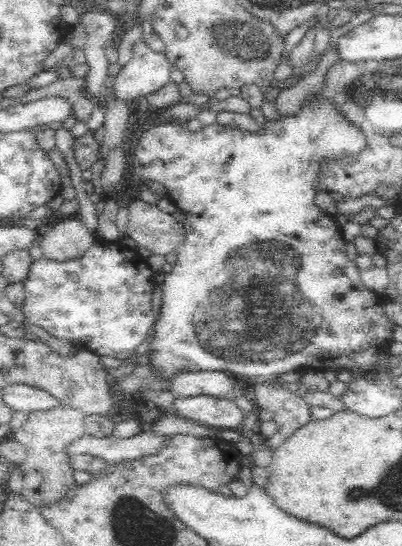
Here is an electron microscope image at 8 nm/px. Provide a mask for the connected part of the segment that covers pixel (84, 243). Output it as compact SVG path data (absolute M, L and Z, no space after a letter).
M70 216L54 227L44 229L39 245L43 257L64 263L82 257L95 244L96 239L78 216Z

